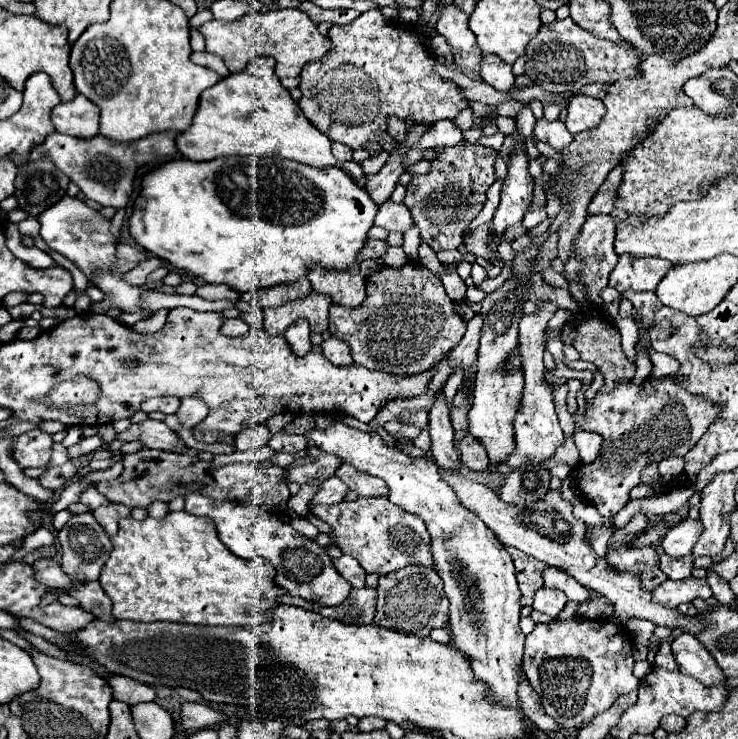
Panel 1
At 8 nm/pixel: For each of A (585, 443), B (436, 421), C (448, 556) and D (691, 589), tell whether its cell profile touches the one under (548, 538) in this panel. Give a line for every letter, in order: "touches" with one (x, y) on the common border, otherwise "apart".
A: apart
B: touches (448, 468)
C: touches (470, 511)
D: touches (659, 603)

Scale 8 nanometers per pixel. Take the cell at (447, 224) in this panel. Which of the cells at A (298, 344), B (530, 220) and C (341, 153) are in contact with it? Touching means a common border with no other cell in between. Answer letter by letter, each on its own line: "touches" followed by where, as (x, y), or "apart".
A: apart
B: apart
C: apart

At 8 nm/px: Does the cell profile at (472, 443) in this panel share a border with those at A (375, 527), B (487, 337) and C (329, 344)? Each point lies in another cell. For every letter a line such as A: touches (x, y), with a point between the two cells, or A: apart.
A: apart
B: touches (483, 445)
C: apart

